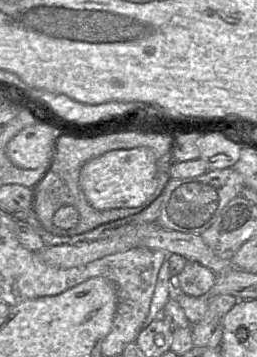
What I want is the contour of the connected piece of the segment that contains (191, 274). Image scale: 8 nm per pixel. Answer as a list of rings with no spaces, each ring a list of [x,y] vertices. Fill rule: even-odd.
[[[187,260],[182,271],[174,279],[178,285],[178,292],[202,297],[213,287],[216,276],[217,274],[200,263]]]

